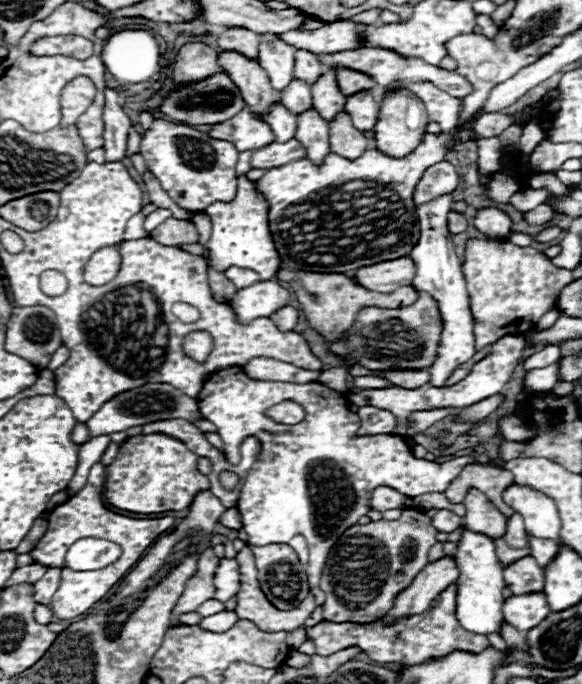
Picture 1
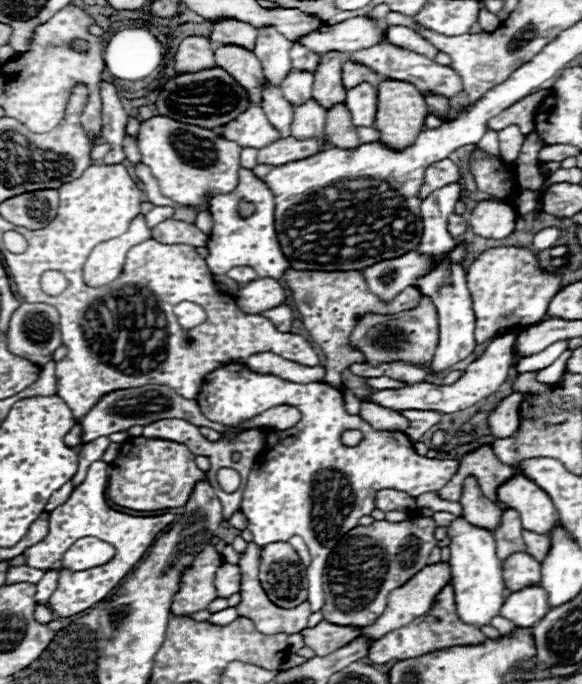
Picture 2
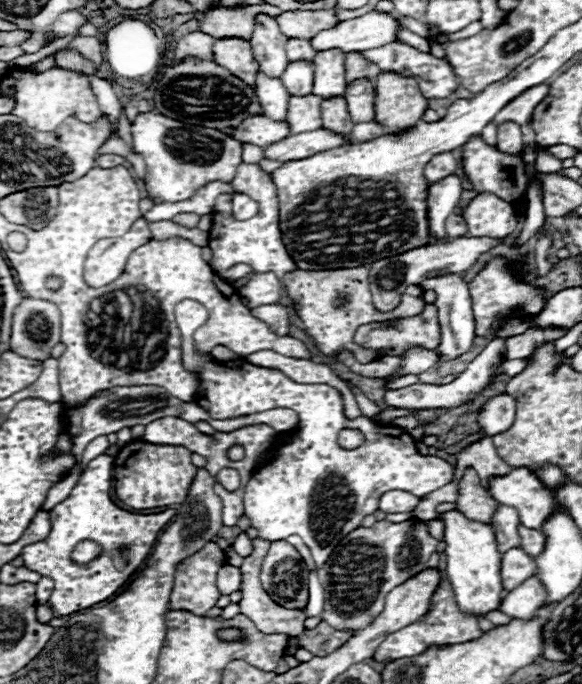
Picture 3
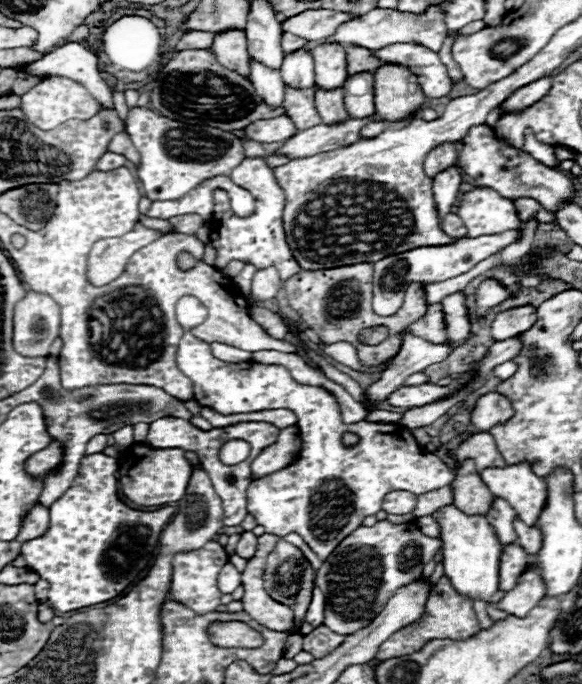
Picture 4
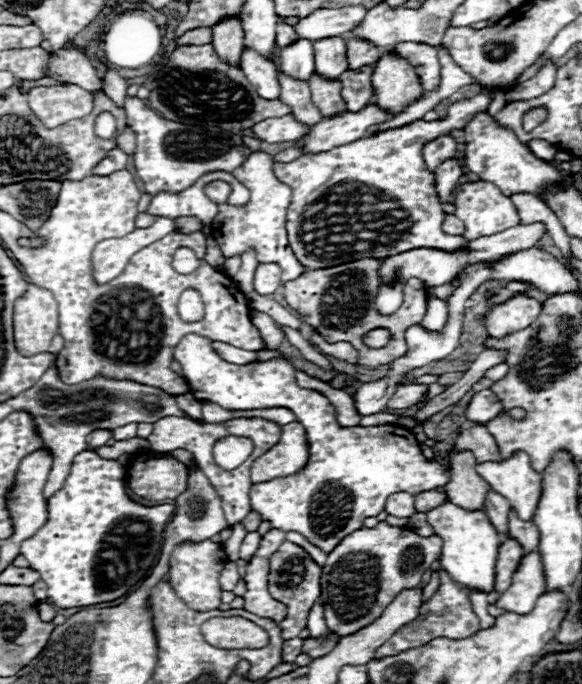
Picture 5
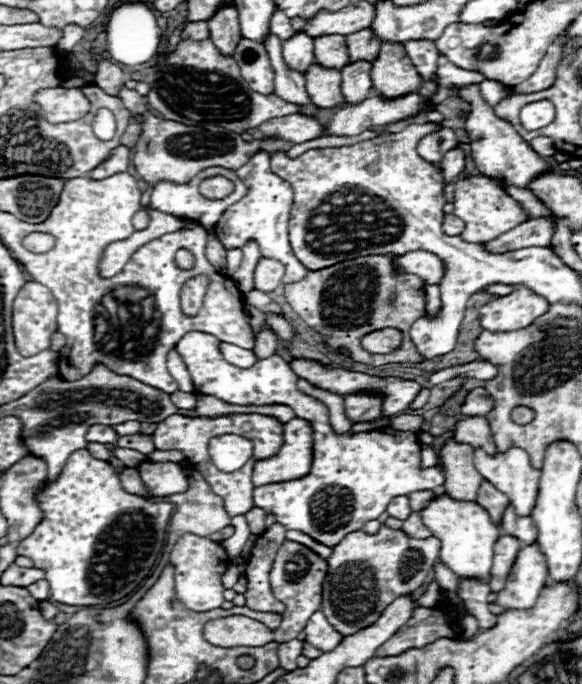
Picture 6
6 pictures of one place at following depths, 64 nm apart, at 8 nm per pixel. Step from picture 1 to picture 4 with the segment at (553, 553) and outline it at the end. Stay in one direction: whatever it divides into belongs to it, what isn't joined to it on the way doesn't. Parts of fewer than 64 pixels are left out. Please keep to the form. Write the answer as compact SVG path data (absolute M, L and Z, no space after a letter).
M514 520L514 530L518 534L518 546L522 546L528 554L538 554L542 548L542 534L536 526L526 526L522 520Z

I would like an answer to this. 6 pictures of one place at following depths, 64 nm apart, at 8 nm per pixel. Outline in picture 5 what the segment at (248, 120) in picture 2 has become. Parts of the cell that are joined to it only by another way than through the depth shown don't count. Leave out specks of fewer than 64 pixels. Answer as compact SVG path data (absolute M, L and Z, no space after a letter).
M288 114L286 118L268 118L266 122L258 122L258 126L252 126L252 132L258 140L276 144L300 140L308 132L308 128Z

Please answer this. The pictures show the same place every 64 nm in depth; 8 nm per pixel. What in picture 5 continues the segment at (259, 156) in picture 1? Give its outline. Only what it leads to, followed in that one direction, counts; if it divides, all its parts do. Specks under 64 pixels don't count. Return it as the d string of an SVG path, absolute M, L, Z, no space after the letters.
M368 104L364 110L356 114L344 112L334 118L324 118L310 130L310 134L306 134L306 138L300 138L294 144L300 146L304 154L326 152L360 140L362 136L366 136L368 126L382 124L388 118L390 118L388 112L380 110L376 104Z

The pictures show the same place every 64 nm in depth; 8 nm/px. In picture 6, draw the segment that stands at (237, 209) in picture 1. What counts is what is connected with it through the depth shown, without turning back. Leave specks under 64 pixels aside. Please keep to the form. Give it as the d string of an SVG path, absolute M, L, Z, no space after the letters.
M264 150L256 152L242 168L236 170L236 174L238 178L242 178L242 182L246 182L248 194L240 202L226 208L226 214L222 214L218 226L214 226L216 238L222 242L226 250L242 248L248 240L256 240L262 258L274 258L282 262L286 270L284 284L302 280L308 274L308 270L298 262L298 258L294 258L294 252L290 250L288 242L288 214L292 206L292 186L272 172L270 154Z

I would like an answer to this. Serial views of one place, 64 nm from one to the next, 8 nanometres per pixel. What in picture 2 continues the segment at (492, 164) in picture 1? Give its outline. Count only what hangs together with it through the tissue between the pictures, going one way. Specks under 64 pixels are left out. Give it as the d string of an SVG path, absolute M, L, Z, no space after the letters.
M486 132L482 140L478 142L478 148L486 152L490 158L500 158L500 146L498 146L498 136L496 132Z

